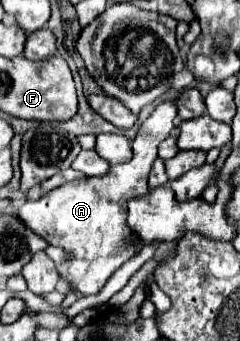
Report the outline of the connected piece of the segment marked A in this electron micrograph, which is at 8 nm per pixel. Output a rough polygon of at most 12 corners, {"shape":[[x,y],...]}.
{"shape":[[176,101],[160,103],[134,157],[26,201],[18,217],[68,253],[63,276],[98,293],[138,251],[126,203],[148,193]]}

